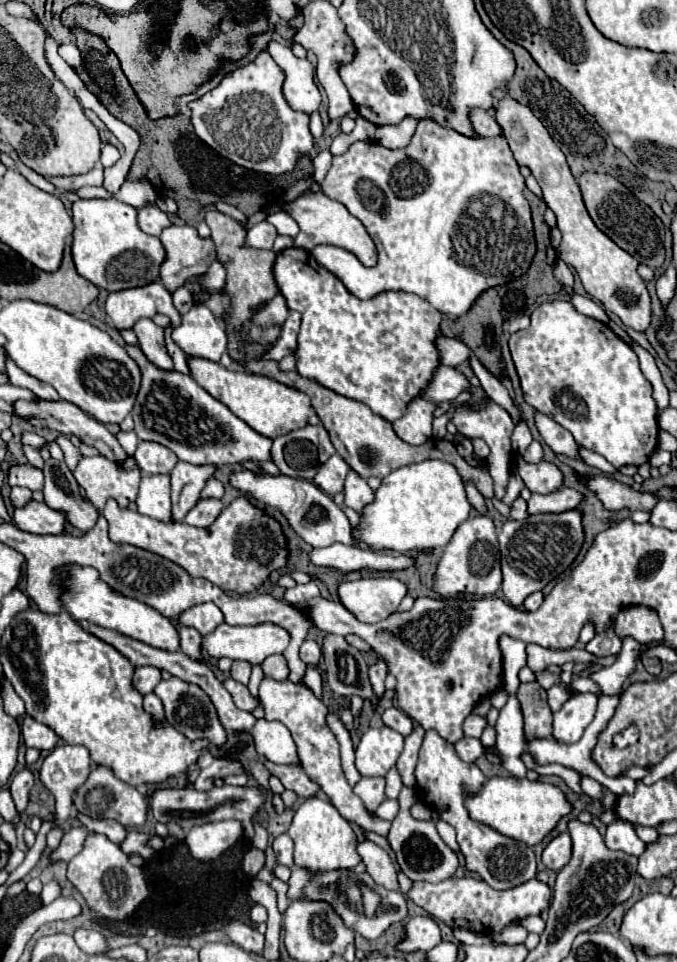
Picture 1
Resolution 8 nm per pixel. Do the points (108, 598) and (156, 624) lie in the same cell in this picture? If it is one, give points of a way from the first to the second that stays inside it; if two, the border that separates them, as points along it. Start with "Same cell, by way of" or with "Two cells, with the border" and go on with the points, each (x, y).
Same cell, by way of (120, 607)

